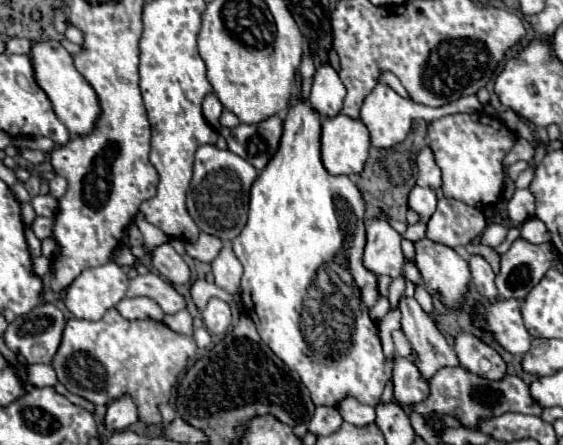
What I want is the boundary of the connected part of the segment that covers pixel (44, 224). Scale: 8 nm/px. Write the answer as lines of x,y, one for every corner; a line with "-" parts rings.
35,217
31,229
37,235
37,239
51,237
51,233
53,233
53,219
49,219
49,217

